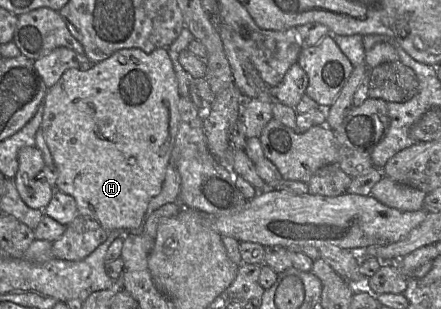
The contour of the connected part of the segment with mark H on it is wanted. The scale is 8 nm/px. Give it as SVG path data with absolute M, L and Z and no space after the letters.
M138 48L119 50L107 59L94 63L88 70L67 70L58 82L48 89L42 104L42 123L40 128L52 156L53 164L58 169L55 189L75 199L78 215L97 221L108 232L115 230L129 232L142 227L149 202L160 194L167 167L171 163L171 154L180 123L178 109L180 98L176 73L165 48L156 49L151 53L145 53Z

